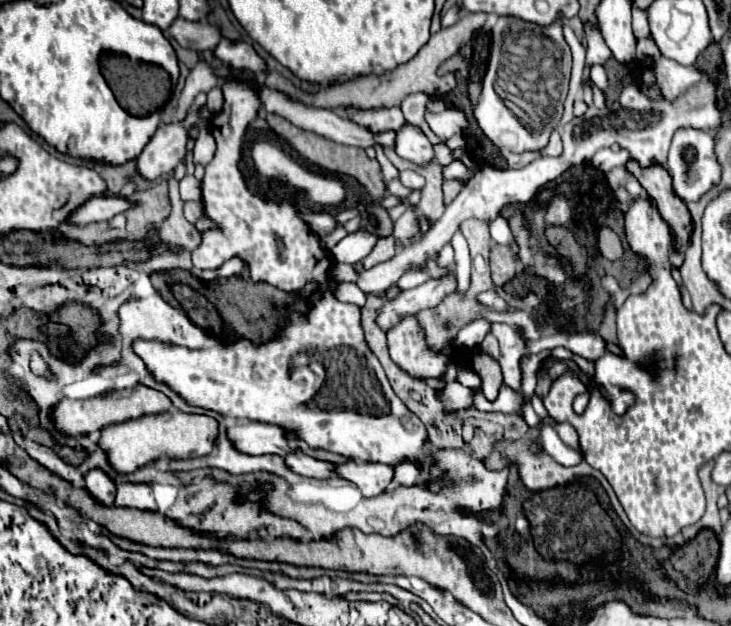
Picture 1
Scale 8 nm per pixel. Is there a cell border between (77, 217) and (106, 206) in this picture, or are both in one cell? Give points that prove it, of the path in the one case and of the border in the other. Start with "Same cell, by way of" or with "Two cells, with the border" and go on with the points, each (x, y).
Same cell, by way of (91, 211)

